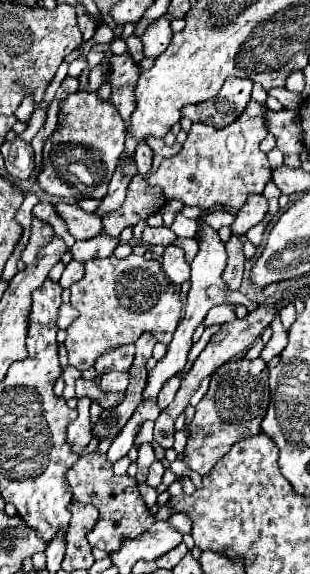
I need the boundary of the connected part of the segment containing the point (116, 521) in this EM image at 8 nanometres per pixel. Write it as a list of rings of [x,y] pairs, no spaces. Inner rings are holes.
[[[98,450],[80,456],[78,462],[68,470],[68,484],[72,488],[74,500],[98,508],[100,516],[96,520],[96,526],[86,536],[88,544],[112,554],[116,552],[116,548],[120,548],[120,540],[124,540],[124,536],[136,538],[148,532],[148,528],[154,524],[154,514],[144,504],[138,492],[138,482],[130,476],[116,476],[112,472],[112,464],[104,458],[106,454],[100,454]]]

